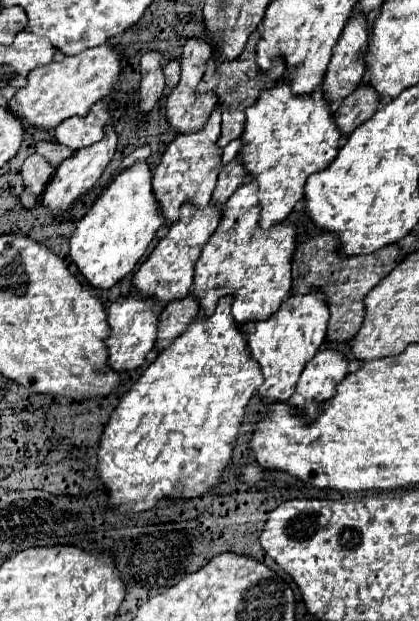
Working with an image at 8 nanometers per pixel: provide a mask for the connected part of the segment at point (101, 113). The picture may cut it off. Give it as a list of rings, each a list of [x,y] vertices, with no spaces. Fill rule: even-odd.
[[[99,101],[85,117],[65,119],[55,129],[55,141],[77,151],[81,147],[93,145],[93,141],[101,141],[105,135],[105,125],[109,121],[111,121],[111,111],[103,101]]]

